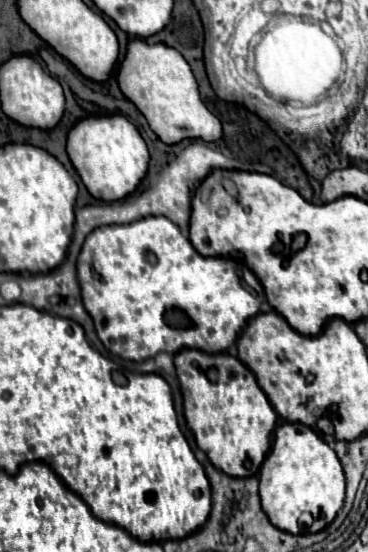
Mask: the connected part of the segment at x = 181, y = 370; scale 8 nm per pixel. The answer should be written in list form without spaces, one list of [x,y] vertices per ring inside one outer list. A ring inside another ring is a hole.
[[[182,350],[174,356],[174,364],[184,396],[186,422],[196,436],[198,448],[228,476],[258,476],[260,464],[272,448],[280,418],[254,374],[232,354],[210,356],[198,350]]]

